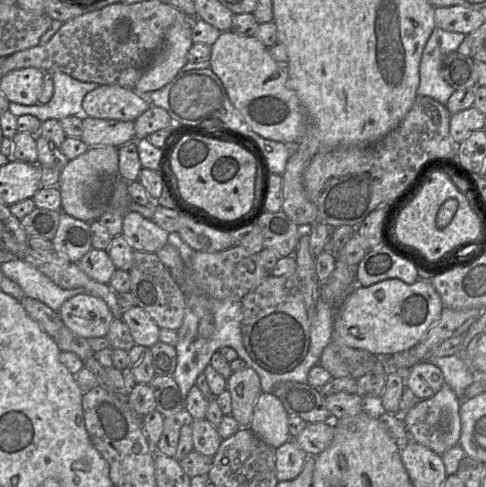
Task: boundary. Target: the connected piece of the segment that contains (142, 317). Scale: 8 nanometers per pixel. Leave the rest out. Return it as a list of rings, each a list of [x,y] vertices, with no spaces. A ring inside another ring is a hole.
[[[134,306],[125,310],[121,319],[127,324],[136,345],[151,348],[160,340],[159,326],[142,308]]]

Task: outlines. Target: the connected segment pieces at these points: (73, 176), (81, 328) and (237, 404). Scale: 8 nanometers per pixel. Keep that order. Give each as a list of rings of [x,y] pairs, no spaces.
[[[91,146],[82,155],[68,161],[61,170],[58,182],[58,189],[61,194],[61,212],[89,223],[95,220],[93,181],[105,180],[111,175],[120,174],[118,148],[115,146]]]
[[[89,293],[68,299],[59,317],[73,333],[85,339],[105,337],[115,319],[104,300]]]
[[[250,367],[232,372],[226,390],[231,394],[231,415],[240,427],[249,427],[257,400],[263,393],[257,372]]]

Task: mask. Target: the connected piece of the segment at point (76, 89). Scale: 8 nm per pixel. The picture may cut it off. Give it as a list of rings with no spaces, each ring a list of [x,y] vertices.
[[[60,71],[52,73],[54,93],[47,104],[25,106],[9,103],[8,111],[14,116],[31,115],[41,123],[46,120],[61,120],[68,116],[82,115],[82,101],[84,96],[97,88],[100,84],[82,82]]]

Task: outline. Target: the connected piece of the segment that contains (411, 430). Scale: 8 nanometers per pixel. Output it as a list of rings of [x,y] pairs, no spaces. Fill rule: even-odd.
[[[444,384],[442,388],[431,398],[417,403],[404,417],[403,422],[410,436],[410,440],[417,442],[438,455],[459,444],[461,436],[460,400],[455,392]]]

